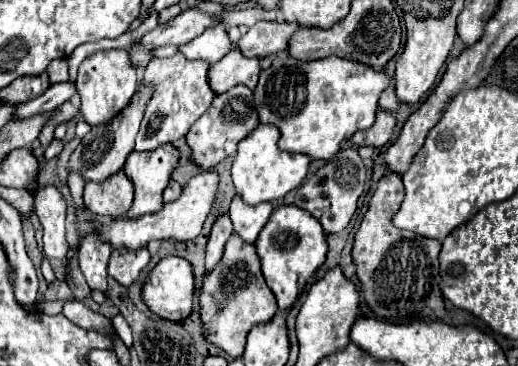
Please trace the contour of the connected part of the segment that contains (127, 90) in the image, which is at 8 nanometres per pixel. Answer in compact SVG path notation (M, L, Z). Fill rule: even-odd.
M121 48L101 50L87 56L81 62L75 86L81 100L80 112L91 126L95 126L95 124L113 120L113 116L125 108L125 104L131 100L131 96L137 90L137 72L129 60L127 50L121 50Z

